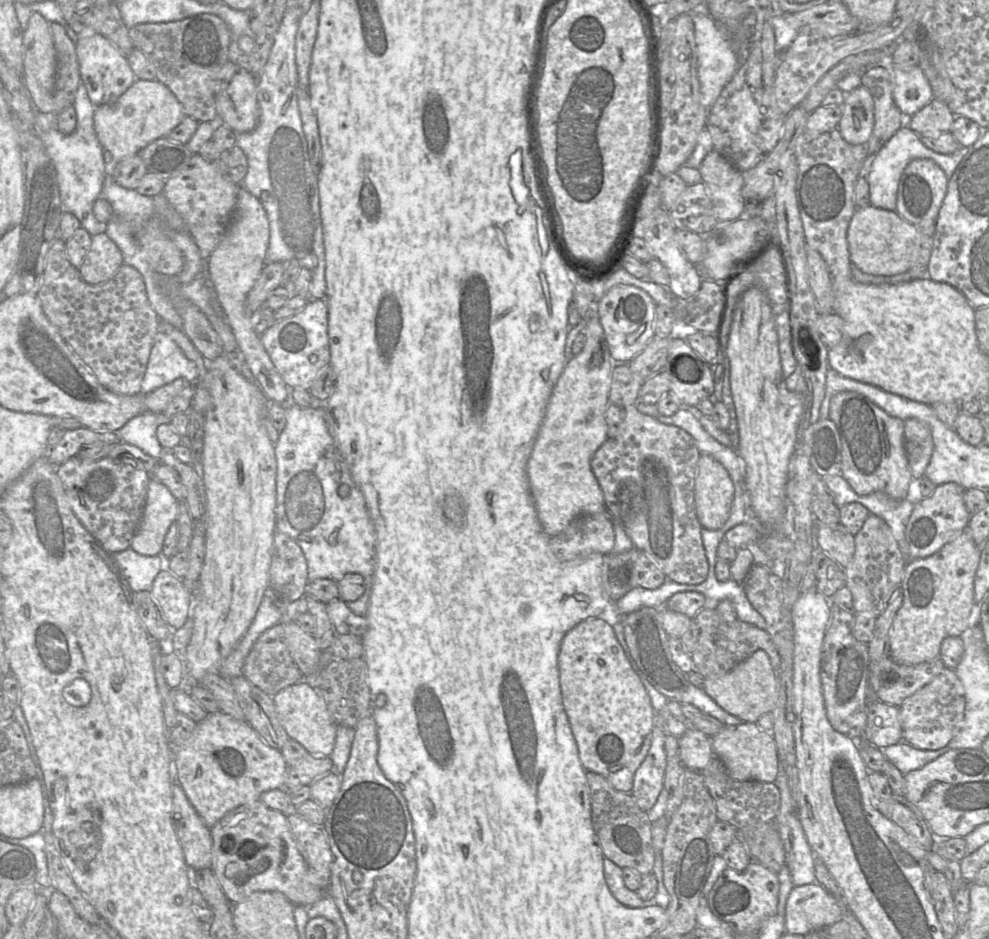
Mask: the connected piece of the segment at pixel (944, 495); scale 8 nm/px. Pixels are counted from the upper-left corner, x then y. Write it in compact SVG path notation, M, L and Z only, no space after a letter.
M955 482L944 483L936 486L931 496L914 505L905 529L910 559L926 558L935 554L966 529L971 514L963 500L964 491Z

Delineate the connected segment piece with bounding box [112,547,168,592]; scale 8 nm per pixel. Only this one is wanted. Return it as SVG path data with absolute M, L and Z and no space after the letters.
M129 547L112 556L133 592L150 591L157 574L162 569L168 569L165 566L167 558L162 552L155 556L147 556L139 554Z

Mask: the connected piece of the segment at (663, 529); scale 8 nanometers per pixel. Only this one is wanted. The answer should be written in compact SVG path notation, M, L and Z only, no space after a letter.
M636 405L624 409L624 418L615 436L607 437L591 460L592 472L602 489L606 512L613 524L620 524L633 547L644 552L665 577L681 584L699 584L708 574L708 561L702 542L702 525L694 505L694 484L701 455L693 437L682 428L666 425L643 414Z

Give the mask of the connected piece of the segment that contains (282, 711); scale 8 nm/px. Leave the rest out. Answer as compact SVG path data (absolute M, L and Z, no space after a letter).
M299 681L272 697L280 722L288 736L312 755L330 756L335 745L338 724L333 720L320 693L304 681Z

